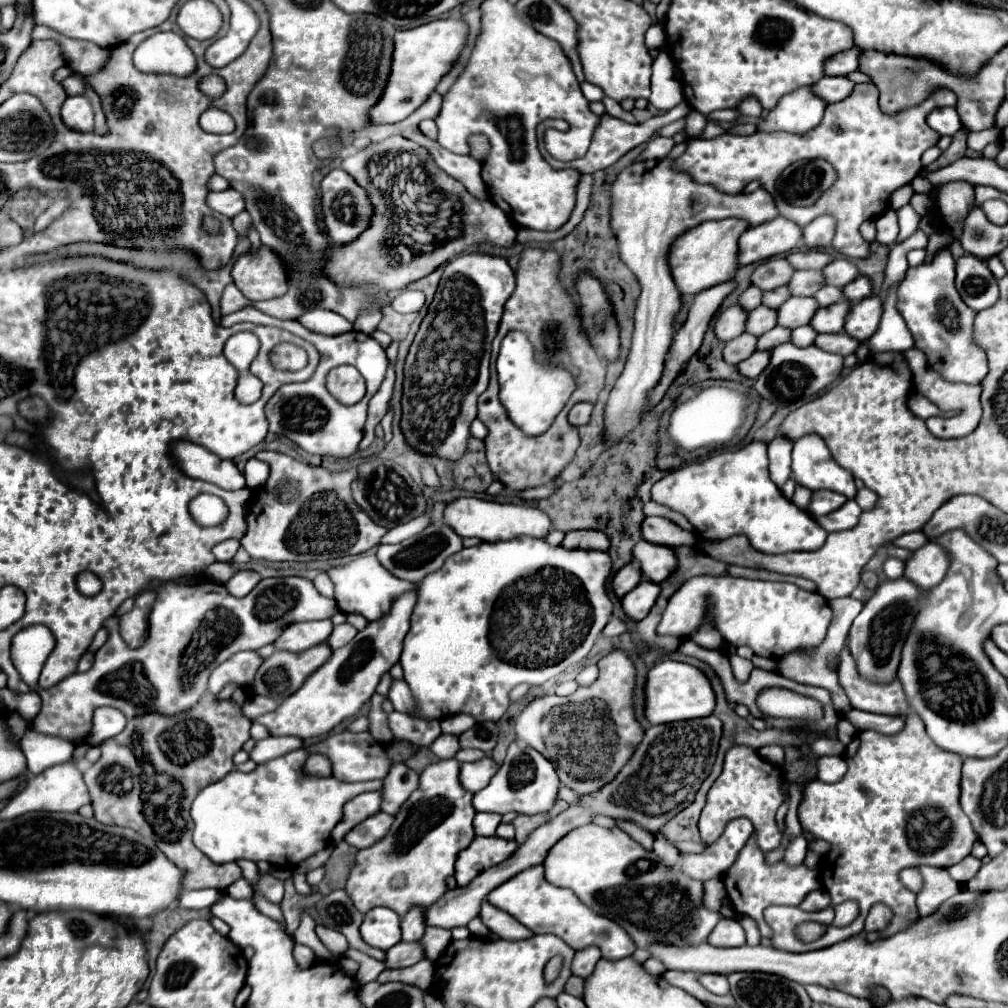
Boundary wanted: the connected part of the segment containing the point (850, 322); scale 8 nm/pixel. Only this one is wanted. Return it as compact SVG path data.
M876 295L866 297L864 301L858 301L848 313L844 331L854 339L868 341L876 333L880 317L882 317L882 299Z

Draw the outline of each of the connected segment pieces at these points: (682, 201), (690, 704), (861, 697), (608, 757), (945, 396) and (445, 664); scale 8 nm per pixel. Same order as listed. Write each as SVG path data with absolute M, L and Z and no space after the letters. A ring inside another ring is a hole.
M670 157L638 161L626 167L612 187L612 229L620 241L620 257L638 277L642 293L634 315L636 327L632 337L632 349L626 367L620 379L616 381L614 389L610 391L604 409L606 447L616 447L628 433L632 433L638 427L638 423L646 415L648 395L658 385L664 373L664 363L674 337L674 317L680 311L680 291L674 283L668 263L668 251L672 243L688 229L710 219L738 217L748 219L754 227L778 217L774 199L766 189L758 189L754 193L728 195L724 191L718 191L714 185L696 183L690 173L676 171L672 163L674 159Z
M664 659L650 669L646 683L646 717L652 725L708 717L712 715L714 707L716 707L716 693L710 685L710 679L698 667Z
M848 641L844 643L840 657L842 657L842 687L846 689L852 707L870 713L898 717L910 713L908 699L897 675L889 683L877 683L862 677L856 669L854 657L850 655Z
M616 649L598 661L598 669L600 677L592 685L578 687L578 691L568 697L558 697L558 695L538 697L530 701L526 709L516 717L518 739L530 745L532 749L540 751L556 767L562 785L576 791L578 795L590 795L608 785L620 773L620 769L630 761L632 753L636 751L638 743L644 737L644 729L634 715L636 667L632 659L626 655L626 651Z
M914 347L904 351L904 359L912 371L912 385L916 391L920 391L924 397L928 397L942 413L948 413L948 417L930 417L926 419L928 429L936 435L936 437L964 437L968 433L972 433L978 427L978 421L982 417L982 407L980 407L980 393L982 387L980 385L964 385L964 383L948 383L944 379L940 379L940 375L928 371L926 363L924 363L924 353L916 351Z
M520 535L510 541L494 541L494 543L480 543L470 549L462 549L456 555L448 557L446 563L442 565L440 571L434 571L432 575L426 575L426 579L420 583L418 589L418 601L414 605L412 621L410 621L410 631L404 639L404 651L400 657L400 665L404 669L404 681L408 683L414 699L418 701L418 717L422 719L432 719L432 717L448 717L456 713L468 713L476 717L478 723L482 721L498 721L508 705L508 693L520 685L542 685L548 679L560 675L564 669L568 669L574 663L580 663L592 649L596 637L602 633L606 623L610 621L612 615L612 601L606 591L606 583L612 575L612 557L608 551L600 549L566 549L560 545L550 545L546 539L536 539L530 535Z

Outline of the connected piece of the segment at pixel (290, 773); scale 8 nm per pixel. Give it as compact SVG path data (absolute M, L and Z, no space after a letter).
M303 747L290 751L282 757L258 765L250 773L232 771L224 779L204 787L194 803L192 803L192 819L194 819L194 845L214 863L226 863L236 859L250 861L268 861L270 865L282 869L294 869L300 861L318 853L330 843L330 833L336 823L342 819L342 807L350 799L360 793L382 789L382 781L366 781L366 783L344 783L334 777L316 777L304 773L304 765L308 754Z

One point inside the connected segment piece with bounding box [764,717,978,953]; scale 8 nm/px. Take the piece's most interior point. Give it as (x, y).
(909, 815)

